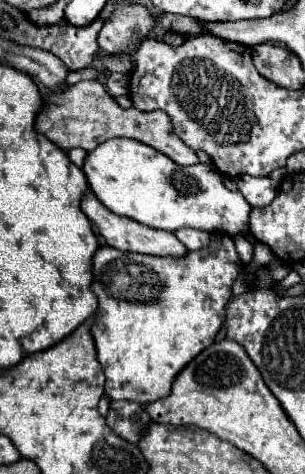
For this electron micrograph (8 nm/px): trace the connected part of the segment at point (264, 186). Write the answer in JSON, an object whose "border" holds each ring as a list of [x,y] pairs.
{"border":[[[249,174],[239,176],[237,184],[239,184],[241,194],[247,198],[247,202],[257,208],[267,206],[277,196],[277,186],[279,186],[279,182],[271,178],[255,178]]]}

